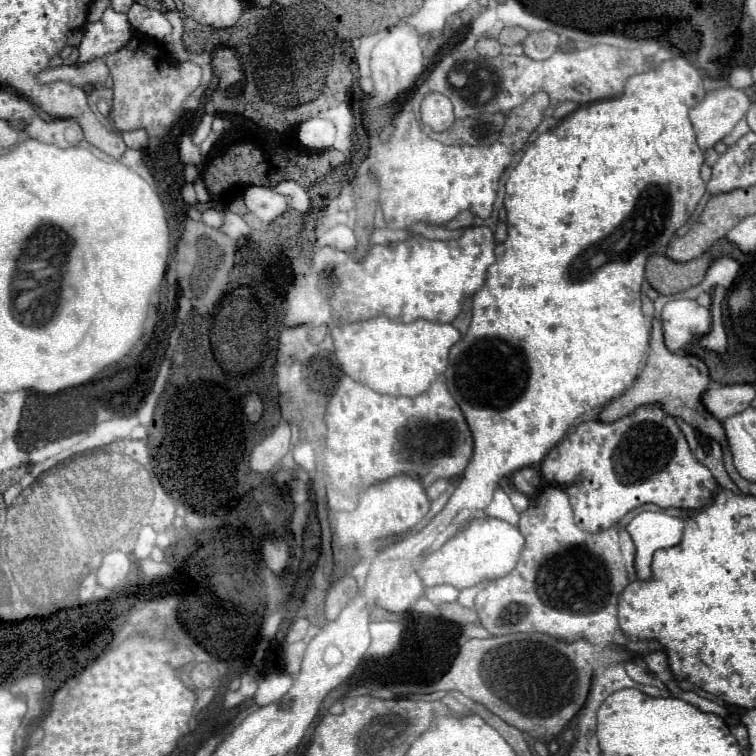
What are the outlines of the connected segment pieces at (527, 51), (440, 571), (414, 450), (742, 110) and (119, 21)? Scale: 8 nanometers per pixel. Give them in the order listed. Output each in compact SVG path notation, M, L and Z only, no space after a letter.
M534 31L522 43L524 55L536 61L548 59L552 53L558 51L558 45L560 45L560 39L552 31Z
M492 517L474 519L468 525L470 527L464 527L460 533L448 539L438 551L424 557L424 561L418 565L416 573L420 575L426 587L432 587L432 585L452 585L456 589L474 587L482 581L504 577L506 573L514 569L520 557L520 551L524 547L524 537L514 525L500 519L492 519Z
M342 377L336 393L328 403L326 423L328 423L326 457L324 457L326 477L334 489L348 491L348 493L356 493L376 481L384 481L400 473L418 475L424 481L424 485L430 485L438 477L460 475L460 471L464 471L464 467L460 465L464 465L466 459L468 461L472 459L472 433L464 421L458 403L452 399L444 377L438 377L432 383L432 387L418 397L380 395L368 389L366 385L352 381L350 377Z
M732 87L708 91L704 99L690 109L690 121L696 129L698 147L710 149L722 141L746 115L748 107L750 99L744 91Z
M106 9L100 21L86 23L84 39L78 47L76 65L82 65L92 57L104 57L118 51L128 43L130 37L132 27L128 23L128 17L124 13L112 13L112 9Z

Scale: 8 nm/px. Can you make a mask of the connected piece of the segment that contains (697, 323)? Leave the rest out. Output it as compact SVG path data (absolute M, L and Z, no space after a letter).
M672 299L662 309L664 341L670 351L678 351L696 335L710 329L710 311L694 299Z

